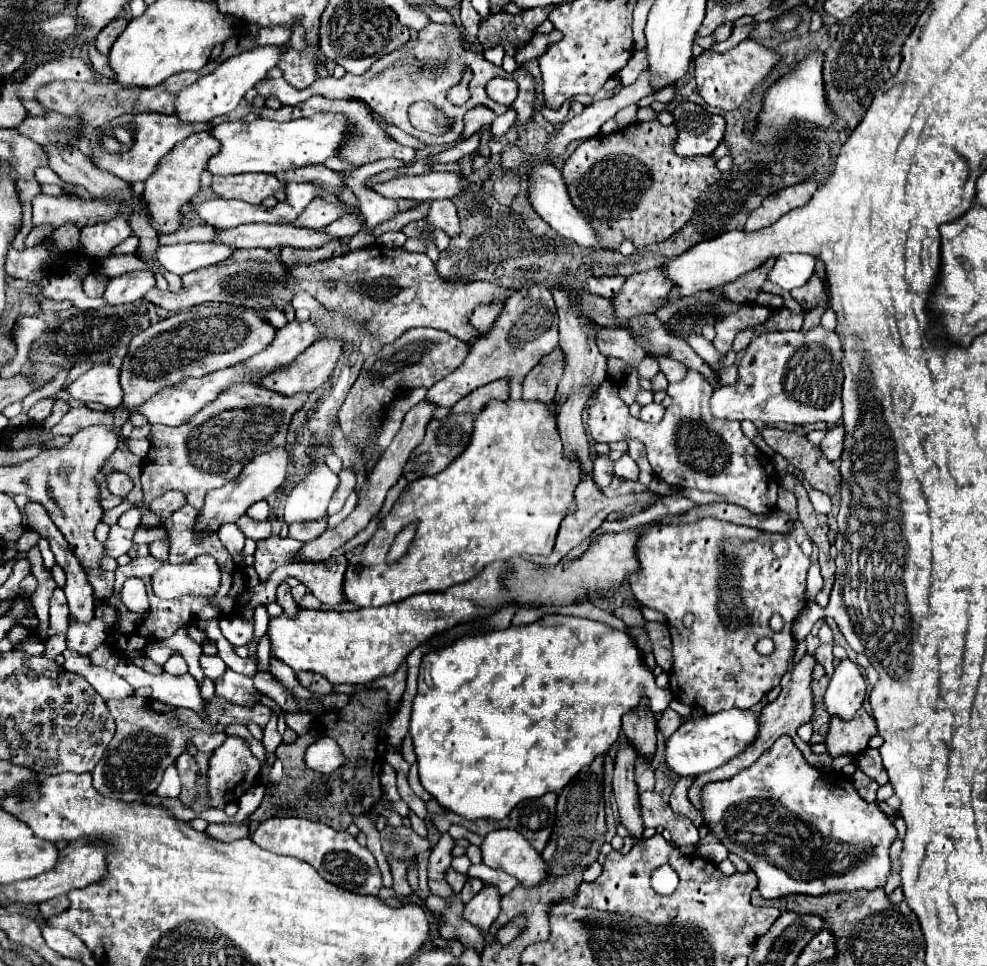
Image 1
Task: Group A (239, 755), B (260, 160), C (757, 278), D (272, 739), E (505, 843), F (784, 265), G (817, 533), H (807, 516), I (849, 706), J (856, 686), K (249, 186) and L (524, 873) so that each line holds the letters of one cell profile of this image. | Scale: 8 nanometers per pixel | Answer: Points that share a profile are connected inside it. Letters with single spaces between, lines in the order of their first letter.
A
B
C
D
E L
F
G H
I J
K

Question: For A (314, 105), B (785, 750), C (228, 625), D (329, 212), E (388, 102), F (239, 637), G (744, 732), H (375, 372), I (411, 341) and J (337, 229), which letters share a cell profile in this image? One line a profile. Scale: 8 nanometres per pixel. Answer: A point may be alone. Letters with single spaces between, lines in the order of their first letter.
A
B
C F
D
E
G
H I
J

